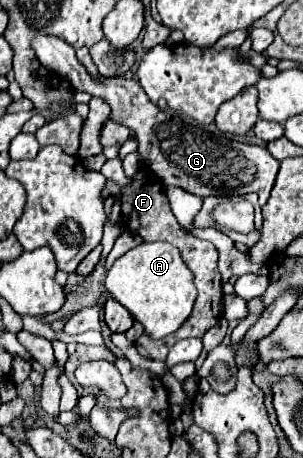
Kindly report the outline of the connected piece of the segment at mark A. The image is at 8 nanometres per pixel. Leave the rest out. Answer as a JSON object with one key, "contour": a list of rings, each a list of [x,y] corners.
{"contour":[[[161,241],[141,243],[115,259],[105,277],[105,287],[153,339],[163,339],[175,333],[189,317],[195,303],[193,273],[183,263],[179,249]]]}

